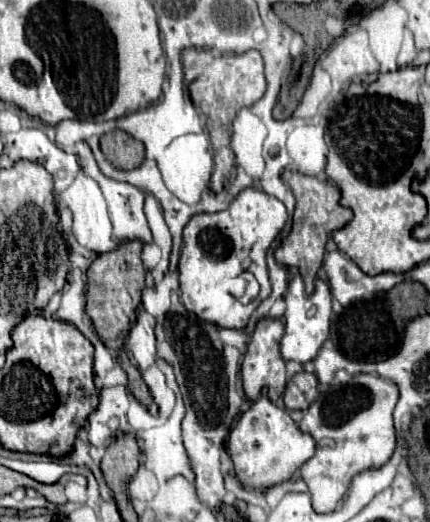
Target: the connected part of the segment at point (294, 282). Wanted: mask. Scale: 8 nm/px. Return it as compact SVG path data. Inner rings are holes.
M293 274L287 294L285 294L285 304L287 304L287 310L285 310L285 334L281 340L281 356L283 356L283 360L295 360L295 362L305 364L319 354L323 342L329 336L329 324L331 324L329 284L321 278L317 278L313 294L305 294L301 276Z

